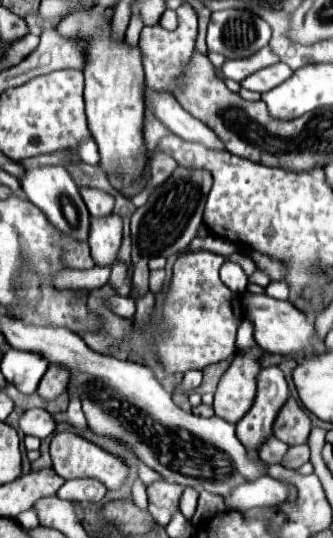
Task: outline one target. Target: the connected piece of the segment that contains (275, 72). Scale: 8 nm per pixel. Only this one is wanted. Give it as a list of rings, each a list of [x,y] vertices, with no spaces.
[[[277,63],[271,67],[265,67],[253,75],[249,75],[245,81],[241,81],[241,87],[257,91],[257,93],[265,93],[277,85],[281,85],[283,81],[287,81],[293,75],[293,69],[285,63]]]

